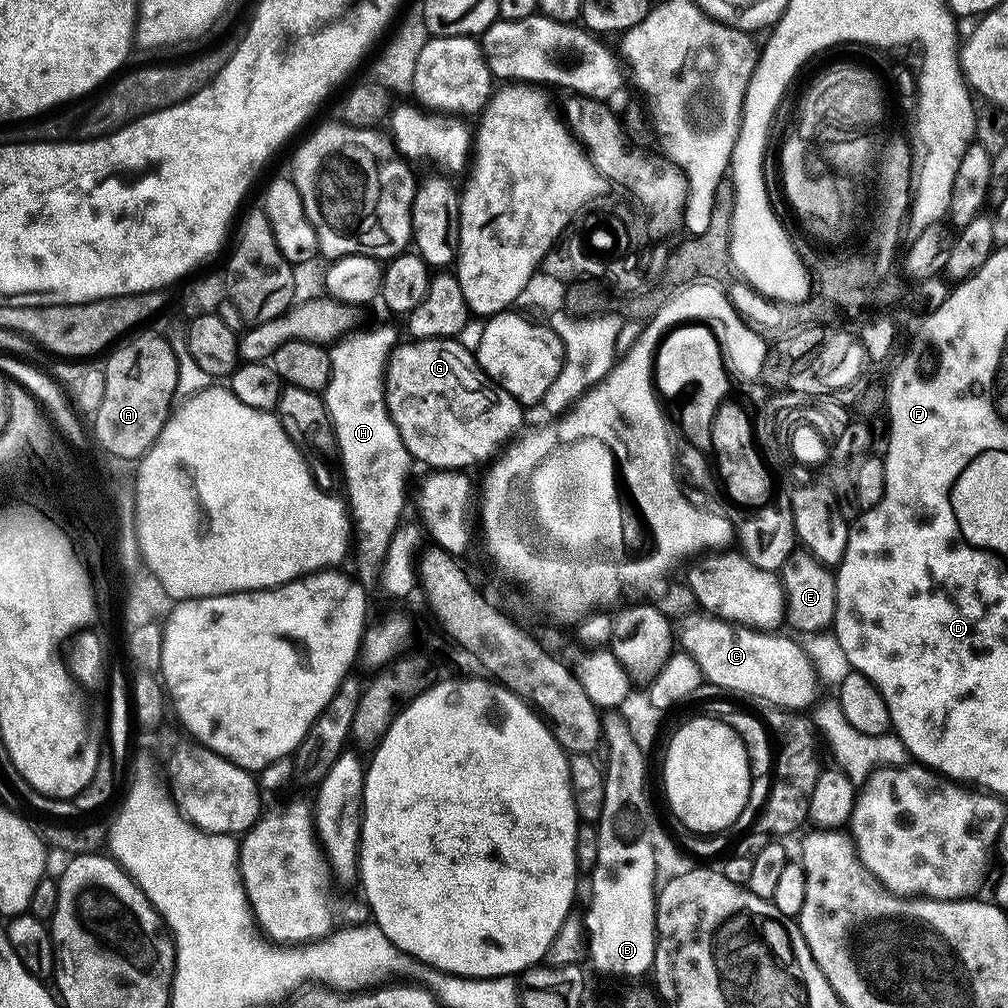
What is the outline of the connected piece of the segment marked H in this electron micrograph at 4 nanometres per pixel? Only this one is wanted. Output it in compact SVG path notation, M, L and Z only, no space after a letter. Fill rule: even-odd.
M388 324L364 328L361 332L354 331L341 335L331 345L332 369L322 395L324 409L328 411L328 422L332 425L335 447L340 447L340 464L344 467L342 480L348 483L346 495L354 521L354 560L356 556L356 568L360 571L358 580L365 589L372 590L375 584L377 587L381 583L386 550L390 550L390 538L394 538L394 530L405 515L404 491L408 488L408 467L413 467L414 461L398 434L398 426L388 413L388 402L384 397L385 377L389 371L388 357L398 343L396 332Z

